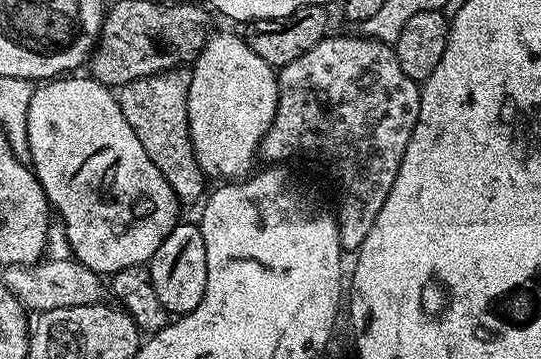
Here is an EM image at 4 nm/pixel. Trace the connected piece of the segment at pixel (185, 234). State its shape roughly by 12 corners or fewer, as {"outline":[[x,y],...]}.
{"outline":[[178,222],[147,266],[163,309],[191,313],[207,289],[207,245]]}

